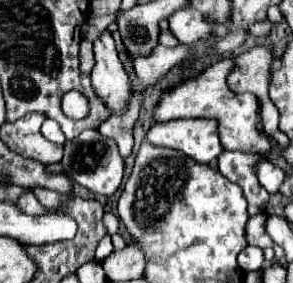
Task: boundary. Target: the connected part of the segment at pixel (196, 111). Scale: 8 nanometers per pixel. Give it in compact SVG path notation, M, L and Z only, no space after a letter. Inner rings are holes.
M224 58L206 68L198 78L186 80L168 90L156 106L154 118L158 122L176 118L216 118L220 120L220 140L226 150L238 150L268 158L274 148L274 138L258 130L258 98L254 94L236 94L226 82L228 74L234 70L234 64L234 58Z

